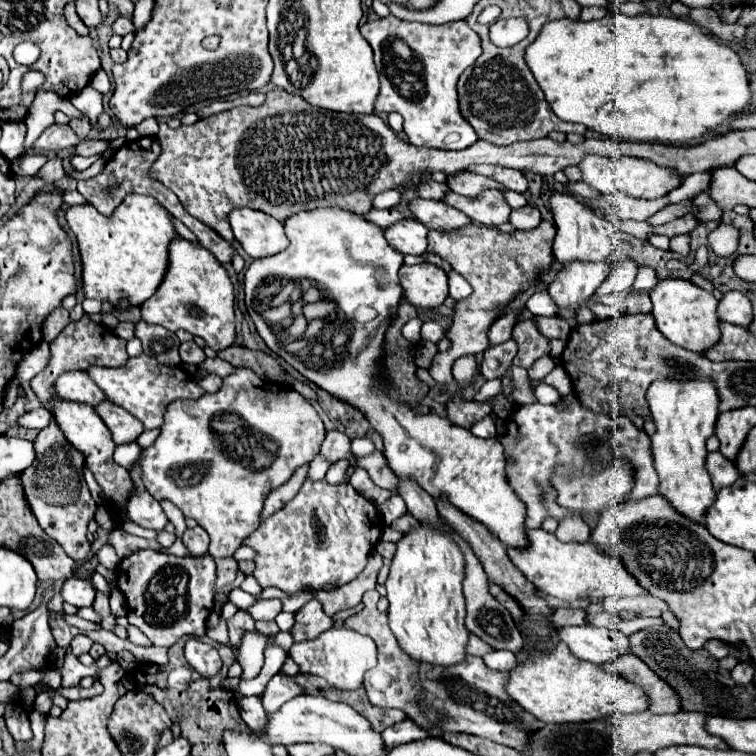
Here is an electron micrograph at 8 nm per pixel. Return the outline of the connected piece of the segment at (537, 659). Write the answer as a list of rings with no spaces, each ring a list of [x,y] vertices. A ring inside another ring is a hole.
[[[558,642],[550,652],[530,654],[526,662],[510,672],[506,690],[526,712],[552,724],[582,724],[618,712],[644,712],[650,704],[638,684],[622,678],[618,672],[608,672],[602,666],[576,658],[564,642]]]

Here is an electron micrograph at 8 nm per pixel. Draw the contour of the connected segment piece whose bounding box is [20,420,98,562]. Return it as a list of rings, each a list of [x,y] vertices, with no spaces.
[[[52,420],[50,426],[40,430],[34,438],[34,454],[36,458],[30,468],[20,474],[24,500],[30,512],[34,512],[40,528],[56,540],[72,560],[84,562],[90,556],[90,542],[86,538],[88,522],[94,518],[98,508],[84,480],[84,456],[70,446],[56,420]]]

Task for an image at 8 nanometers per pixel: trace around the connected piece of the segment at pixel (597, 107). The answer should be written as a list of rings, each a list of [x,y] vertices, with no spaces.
[[[614,12],[612,16],[592,22],[570,18],[550,20],[536,40],[526,46],[524,60],[560,120],[584,124],[614,140],[664,144],[700,142],[714,134],[722,120],[744,112],[750,104],[748,76],[736,52],[706,36],[696,24],[676,16],[626,16]]]

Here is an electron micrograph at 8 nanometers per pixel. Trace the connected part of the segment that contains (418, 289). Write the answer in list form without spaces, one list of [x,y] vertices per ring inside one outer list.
[[[428,262],[402,266],[400,284],[404,288],[404,300],[422,312],[436,310],[448,296],[446,272]]]

